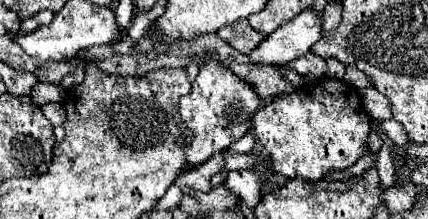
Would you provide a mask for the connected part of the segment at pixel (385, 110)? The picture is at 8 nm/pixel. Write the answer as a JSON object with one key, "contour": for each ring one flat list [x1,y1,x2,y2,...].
{"contour":[[365,87,359,89,359,95,363,99,363,109,377,121,389,119,391,117,391,109,389,109,389,101,375,89,375,87]]}

